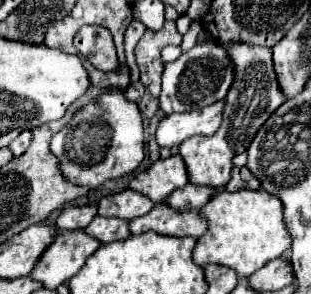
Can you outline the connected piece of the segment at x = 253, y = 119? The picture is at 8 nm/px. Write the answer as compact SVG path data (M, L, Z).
M229 43L229 45L223 45L223 49L227 51L233 63L235 79L225 97L221 127L211 137L191 137L183 141L183 145L179 145L179 155L187 165L189 181L197 185L211 185L211 187L227 185L233 171L233 157L247 151L259 127L273 115L273 111L279 105L287 101L287 97L283 95L277 83L271 47L249 45L249 43Z

